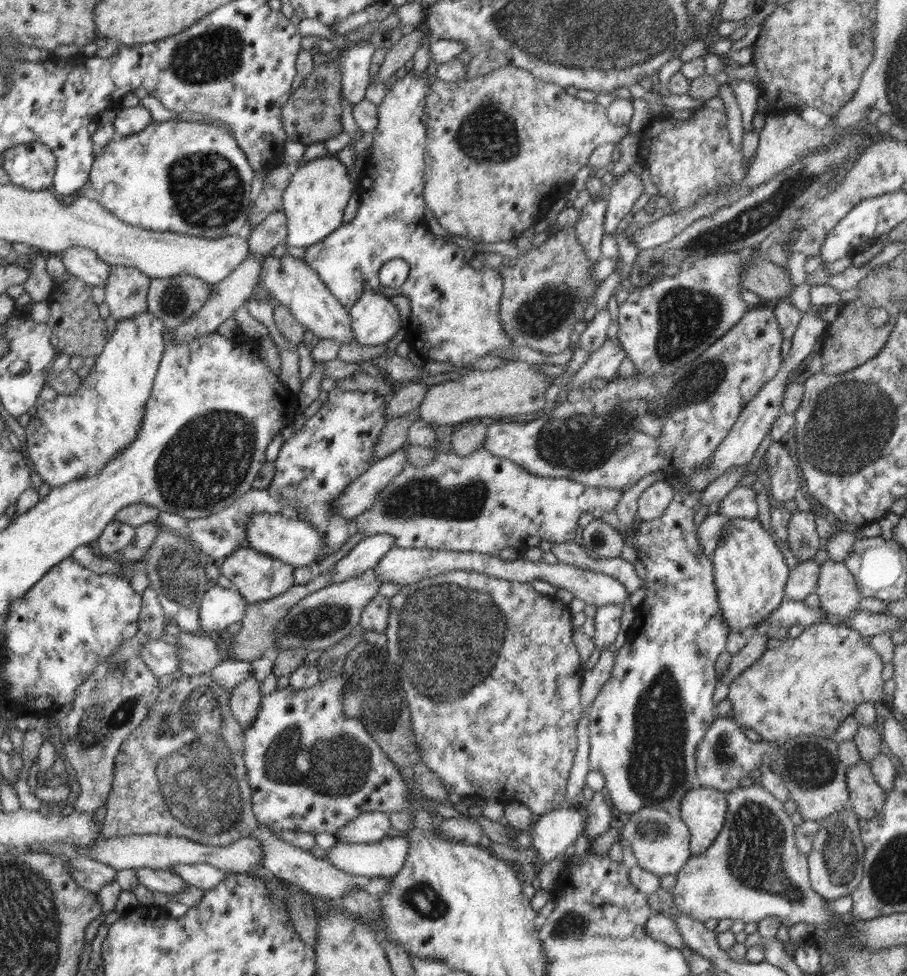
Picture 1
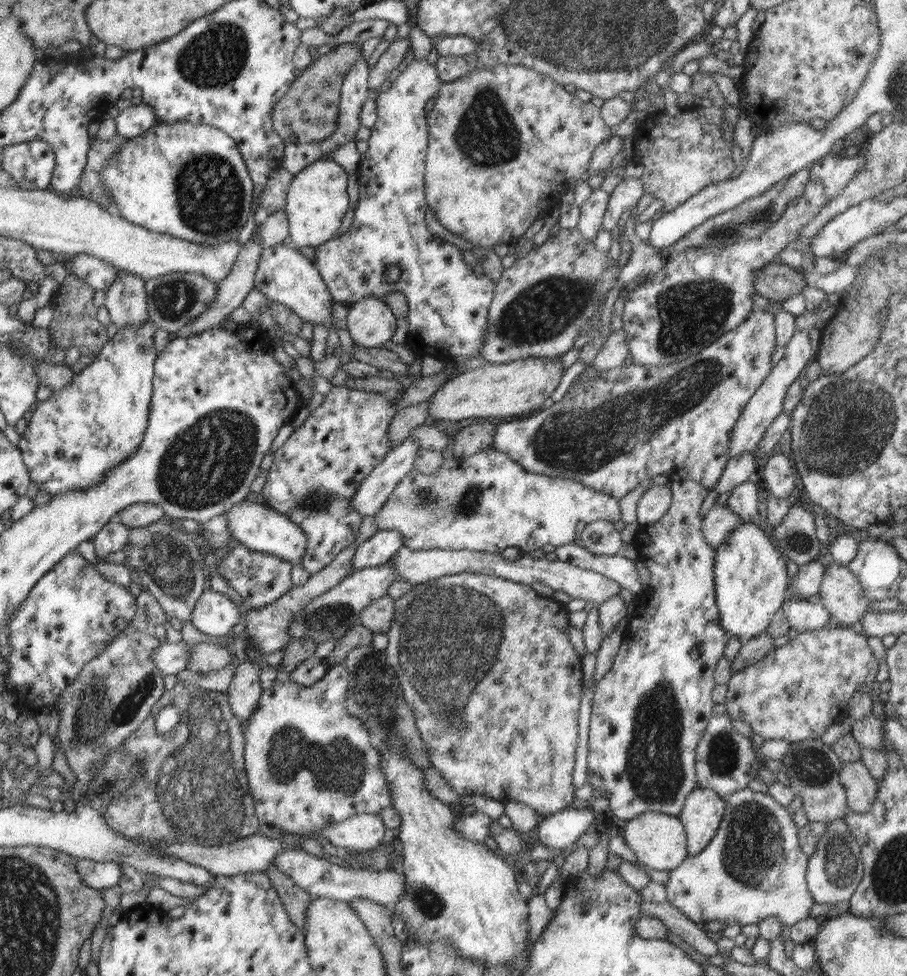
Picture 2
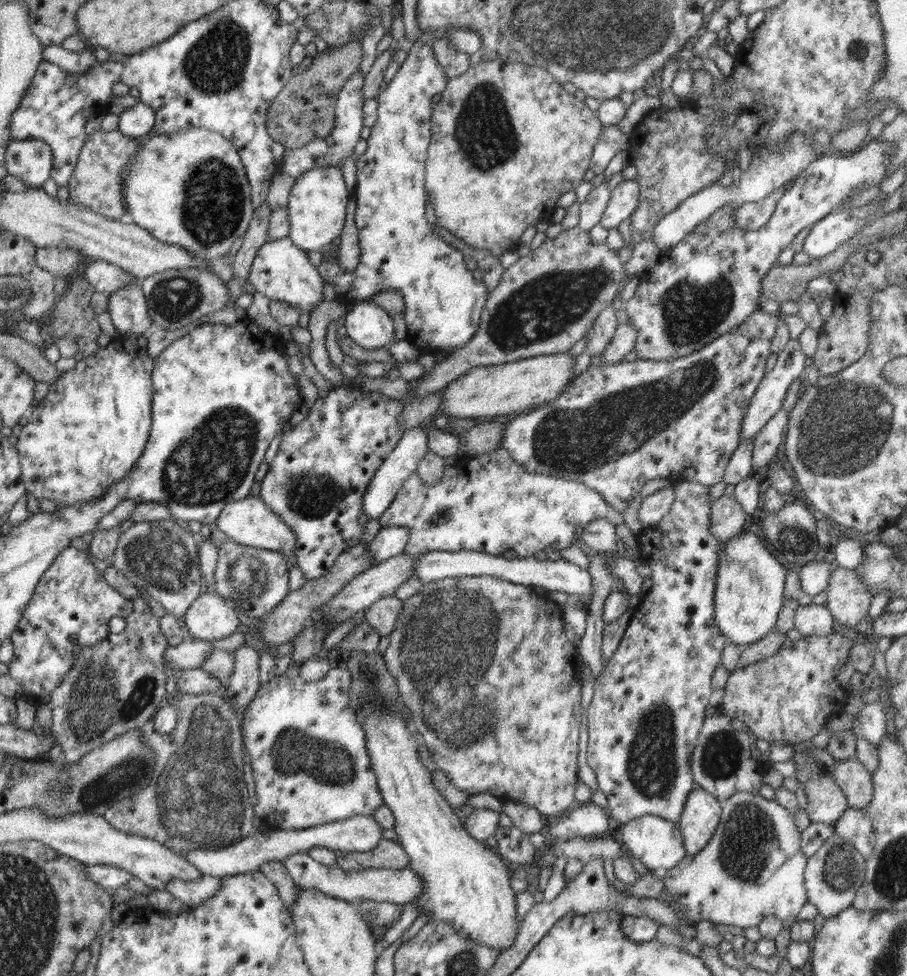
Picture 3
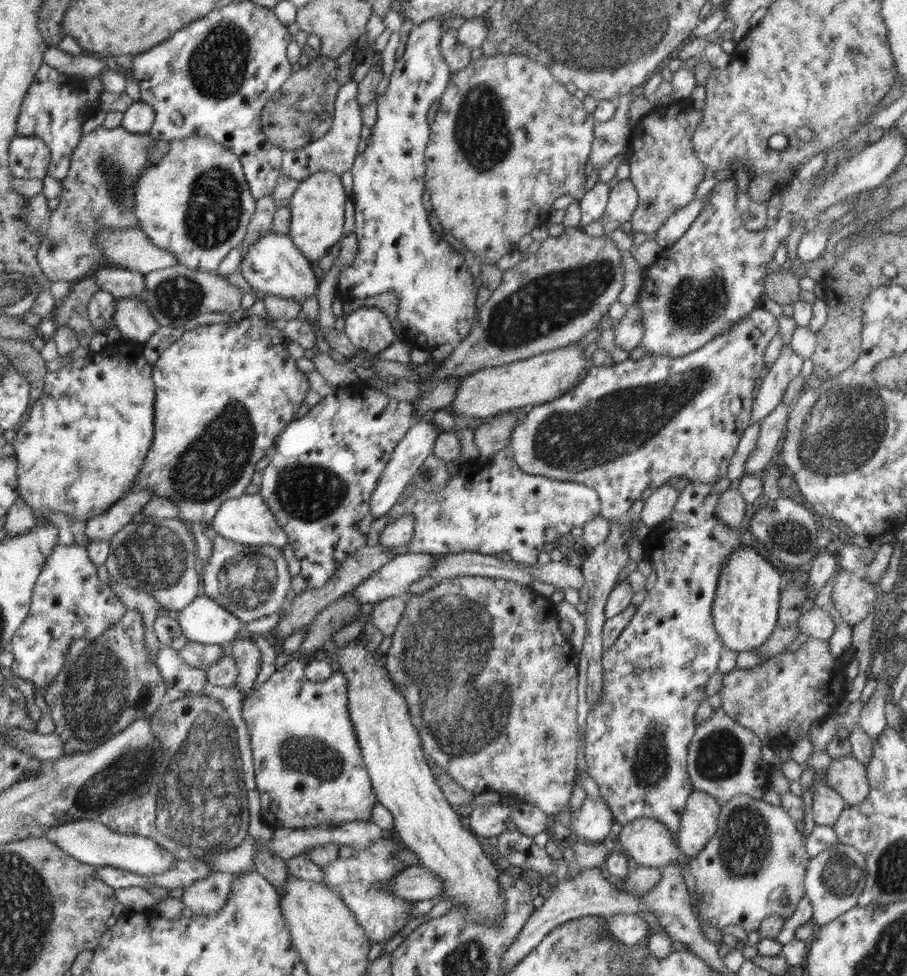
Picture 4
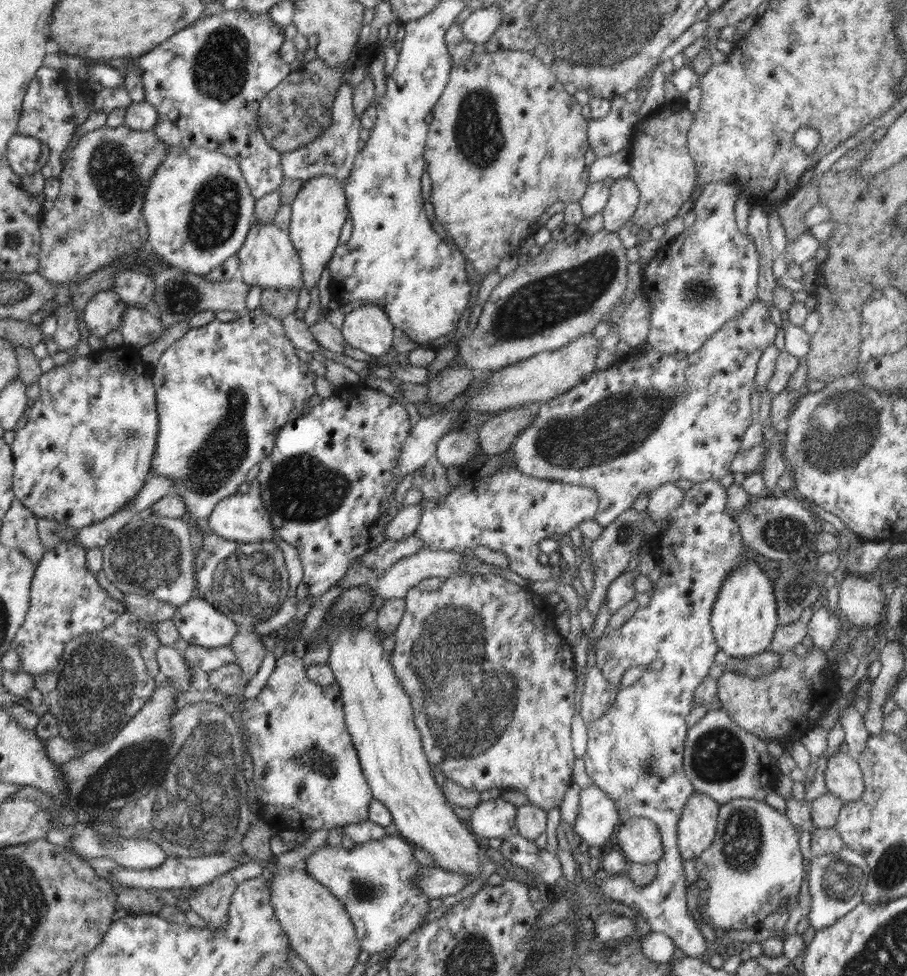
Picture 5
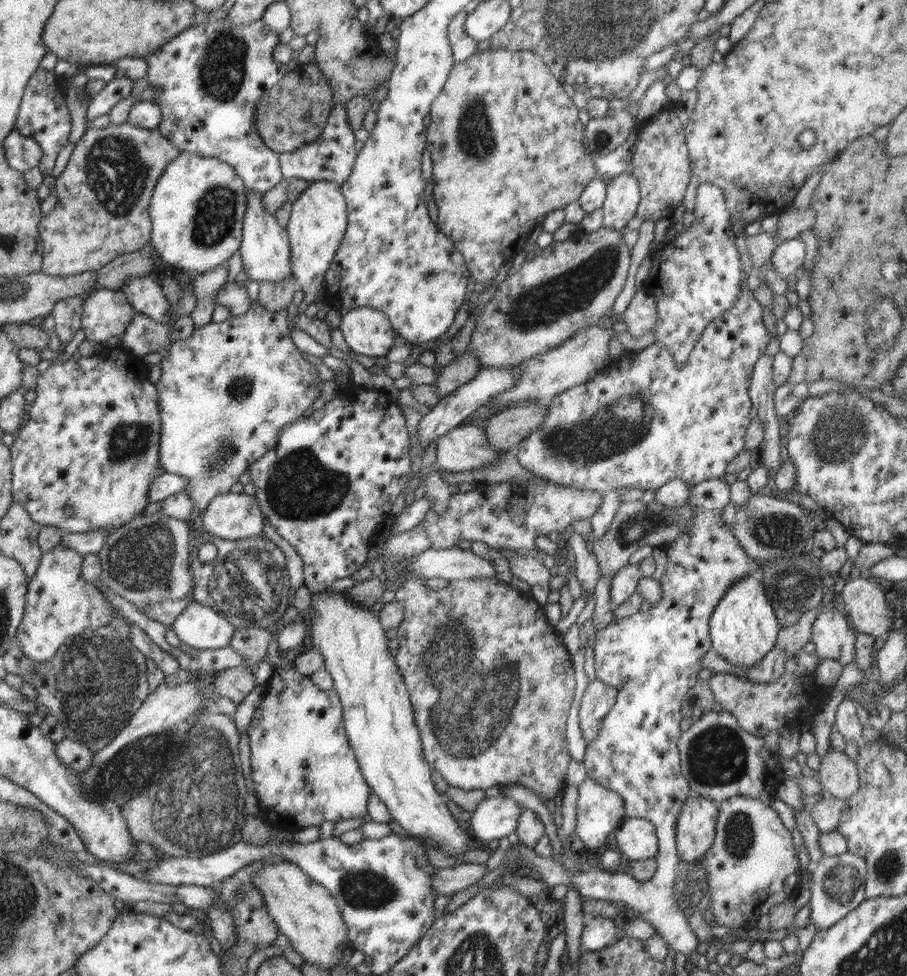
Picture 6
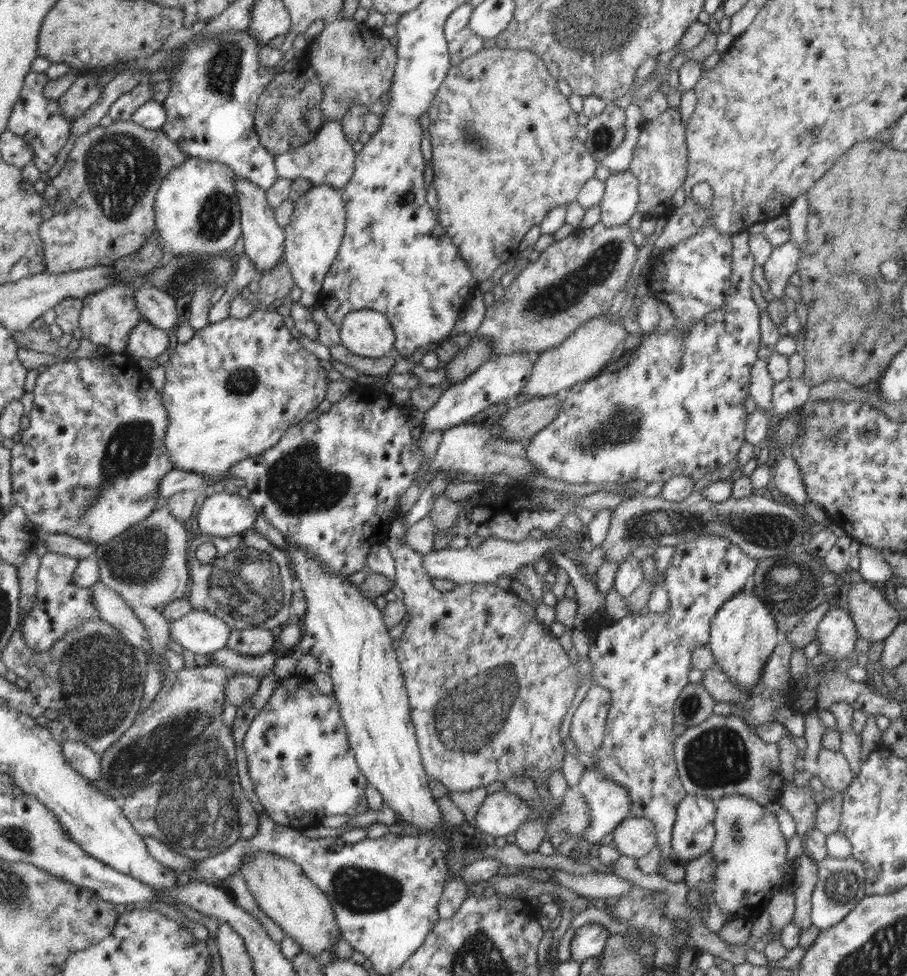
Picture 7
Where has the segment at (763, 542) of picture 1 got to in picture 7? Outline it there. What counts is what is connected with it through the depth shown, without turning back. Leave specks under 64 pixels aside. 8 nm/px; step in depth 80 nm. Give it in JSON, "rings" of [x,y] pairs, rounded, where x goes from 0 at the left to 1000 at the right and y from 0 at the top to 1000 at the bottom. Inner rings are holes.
{"rings":[[[819,603],[792,625],[784,638],[779,662],[785,667],[789,682],[805,694],[808,701],[827,707],[838,699],[840,685],[861,653],[849,622],[830,608],[830,603]]]}

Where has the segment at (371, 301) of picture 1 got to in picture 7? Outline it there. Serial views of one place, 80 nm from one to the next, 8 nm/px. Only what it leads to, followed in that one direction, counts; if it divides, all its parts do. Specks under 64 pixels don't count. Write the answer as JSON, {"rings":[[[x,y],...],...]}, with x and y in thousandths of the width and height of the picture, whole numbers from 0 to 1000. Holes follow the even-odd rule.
{"rings":[[[416,318],[385,320],[374,333],[375,346],[384,360],[405,367],[429,365],[436,355],[436,343],[427,324]]]}

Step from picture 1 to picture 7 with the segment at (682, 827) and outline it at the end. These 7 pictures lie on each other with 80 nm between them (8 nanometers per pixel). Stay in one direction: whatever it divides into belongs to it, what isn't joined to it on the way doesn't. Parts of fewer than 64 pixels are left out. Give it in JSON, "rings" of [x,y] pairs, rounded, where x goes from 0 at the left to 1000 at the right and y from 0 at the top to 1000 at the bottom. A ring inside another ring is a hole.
{"rings":[[[692,836],[675,852],[675,857],[681,874],[696,880],[703,881],[724,867],[721,844],[712,838]]]}

